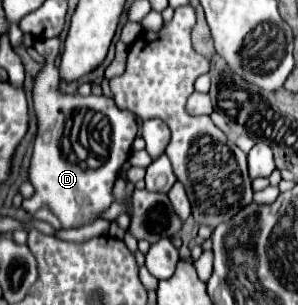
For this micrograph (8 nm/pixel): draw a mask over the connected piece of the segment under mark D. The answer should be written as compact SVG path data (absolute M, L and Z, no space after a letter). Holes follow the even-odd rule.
M58 37L36 41L34 48L45 58L45 67L37 75L33 89L39 131L31 157L29 181L35 187L35 195L25 199L21 209L33 215L39 207L47 205L59 217L63 229L81 227L91 223L97 213L105 211L115 201L113 185L121 165L129 159L131 143L137 135L137 121L133 113L117 109L115 101L109 97L63 95L59 91L59 71L55 69L55 60L61 53ZM71 129L77 129L79 137L73 135ZM65 139L69 149L63 147Z

